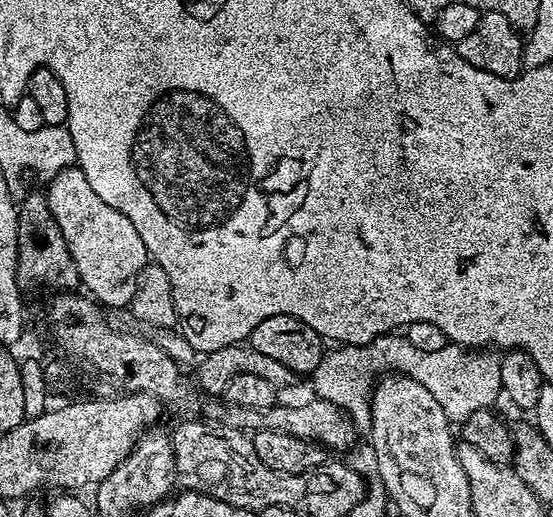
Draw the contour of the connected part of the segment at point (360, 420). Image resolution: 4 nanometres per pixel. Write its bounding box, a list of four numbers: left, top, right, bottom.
[311,333,502,432]

